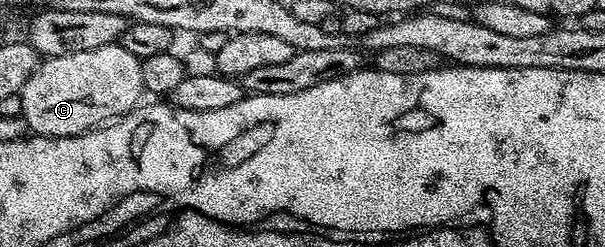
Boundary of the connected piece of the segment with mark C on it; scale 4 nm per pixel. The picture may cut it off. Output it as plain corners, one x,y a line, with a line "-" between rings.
118,42
99,46
99,50
42,59
21,91
21,115
29,123
30,133
38,136
78,136
132,112
142,103
141,96
141,61

